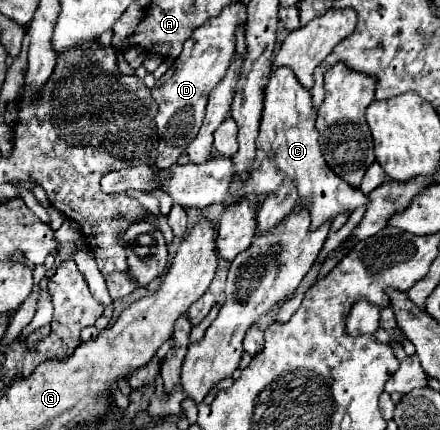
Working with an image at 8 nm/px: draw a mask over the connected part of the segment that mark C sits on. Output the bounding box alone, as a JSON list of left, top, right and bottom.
[246,69,368,227]

